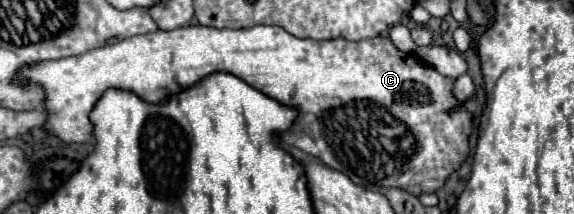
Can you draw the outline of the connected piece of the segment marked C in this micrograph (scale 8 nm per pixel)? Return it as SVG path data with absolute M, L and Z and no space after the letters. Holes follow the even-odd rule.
M188 25L182 29L174 29L174 31L156 31L156 33L146 33L146 35L136 35L136 37L128 37L122 41L116 41L114 45L104 45L98 49L92 49L84 55L78 57L66 57L66 59L56 59L56 61L42 61L36 65L26 65L20 69L20 79L28 79L32 83L40 83L46 89L46 111L48 111L48 121L44 125L46 131L58 135L62 141L66 143L84 143L88 139L92 139L92 129L94 125L90 123L90 111L94 109L96 101L104 95L106 89L128 89L132 93L136 93L136 97L140 97L142 101L148 103L164 103L168 101L168 97L182 93L184 89L196 85L196 81L202 81L204 77L208 77L208 73L232 73L236 77L240 77L244 83L248 83L250 87L262 91L264 95L276 99L278 103L292 107L298 111L298 117L292 125L290 131L280 133L278 139L284 145L296 147L316 159L320 159L322 163L326 163L328 167L348 175L356 185L368 187L376 185L376 187L400 187L410 191L412 195L420 195L420 193L434 193L436 189L440 189L446 181L446 177L456 171L462 161L468 155L468 137L472 131L472 115L466 111L464 105L460 105L454 95L452 95L452 79L440 75L436 69L432 69L432 65L424 63L420 57L416 57L414 53L402 53L400 49L396 49L396 45L390 41L390 37L386 35L378 35L374 39L364 39L364 41L346 41L346 39L332 39L332 41L314 41L314 39L296 39L294 35L286 33L282 27L270 27L270 25L256 25L252 29L212 29L212 27L202 27L202 25ZM352 101L368 101L364 105L348 105Z

